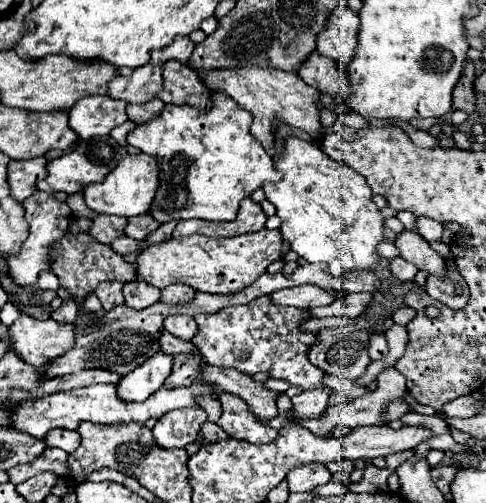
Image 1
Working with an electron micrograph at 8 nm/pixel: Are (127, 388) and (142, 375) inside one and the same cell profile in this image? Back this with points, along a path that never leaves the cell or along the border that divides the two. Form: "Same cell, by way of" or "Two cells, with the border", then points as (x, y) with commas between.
Same cell, by way of (134, 383)

